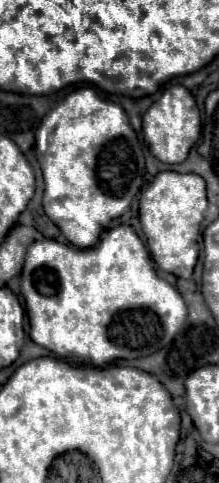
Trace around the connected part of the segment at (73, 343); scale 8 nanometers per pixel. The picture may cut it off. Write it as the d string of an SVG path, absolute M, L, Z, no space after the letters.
M117 226L109 230L103 234L99 244L85 250L57 240L33 242L27 248L21 272L21 294L25 298L25 310L31 324L29 336L33 342L55 352L59 358L89 362L99 368L113 360L141 358L165 348L187 318L181 294L157 276L145 244L131 226Z

